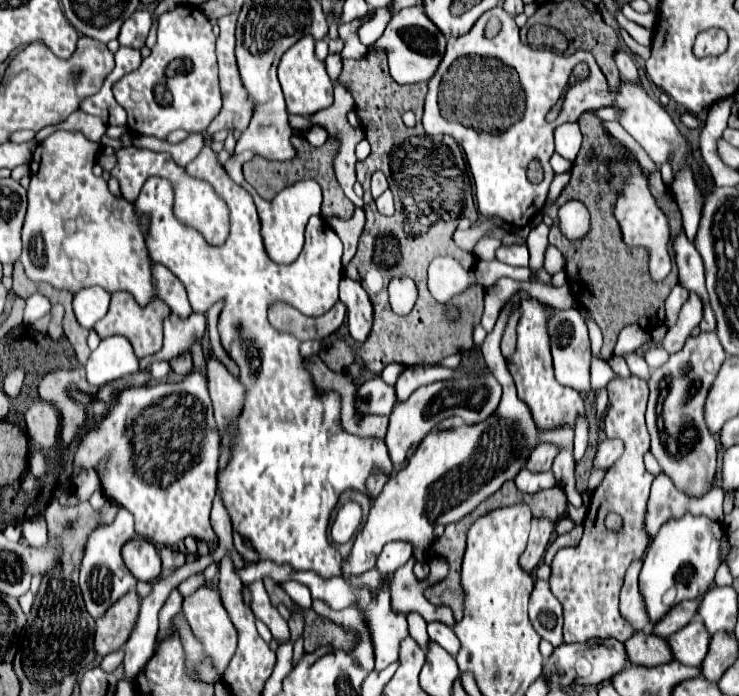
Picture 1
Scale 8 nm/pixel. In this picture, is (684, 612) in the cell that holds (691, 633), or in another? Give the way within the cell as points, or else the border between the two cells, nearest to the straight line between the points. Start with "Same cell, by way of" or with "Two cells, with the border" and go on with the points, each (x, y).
Two cells, with the border (666, 639), (668, 638), (668, 636), (671, 636), (672, 634), (678, 632), (678, 630), (684, 628), (684, 626), (686, 624), (689, 624), (695, 617)

